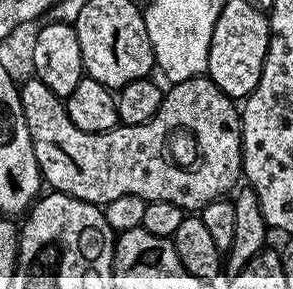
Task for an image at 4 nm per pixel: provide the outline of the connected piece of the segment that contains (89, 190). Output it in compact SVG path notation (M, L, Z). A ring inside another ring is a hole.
M33 75L27 77L27 81L21 82L20 85L24 119L28 123L28 135L32 139L32 151L36 151L36 163L40 172L42 172L43 182L53 192L63 193L69 197L87 201L99 207L112 203L112 199L120 199L120 195L140 195L140 199L144 199L147 202L163 201L164 203L176 203L176 207L181 209L200 211L208 203L225 198L227 196L226 189L231 188L230 190L233 190L239 184L237 181L240 181L242 177L242 119L240 109L232 98L224 95L224 91L220 91L220 87L216 87L216 83L210 81L209 76L203 75L201 77L193 77L187 81L173 82L169 86L170 89L167 88L162 94L160 111L156 111L156 115L152 115L152 119L148 123L136 123L135 125L119 123L112 131L100 131L99 133L80 131L80 127L76 127L76 123L72 123L72 119L68 119L65 100L57 97L40 78Z

